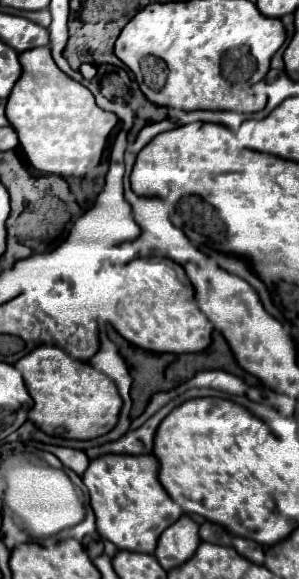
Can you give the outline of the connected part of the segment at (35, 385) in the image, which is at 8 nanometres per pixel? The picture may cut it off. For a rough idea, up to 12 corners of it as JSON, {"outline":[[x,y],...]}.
{"outline":[[56,346],[16,362],[28,420],[68,440],[108,434],[122,400],[108,376]]}

